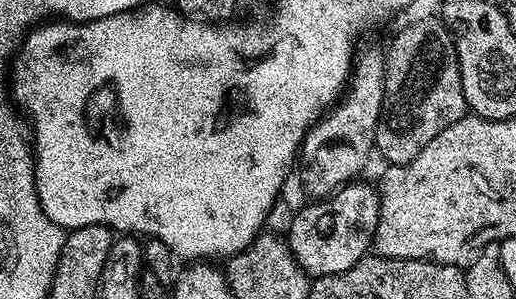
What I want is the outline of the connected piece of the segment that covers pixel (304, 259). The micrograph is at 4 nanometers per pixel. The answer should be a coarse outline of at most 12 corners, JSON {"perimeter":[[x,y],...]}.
{"perimeter":[[352,181],[308,202],[285,238],[308,276],[372,250],[379,192]]}

